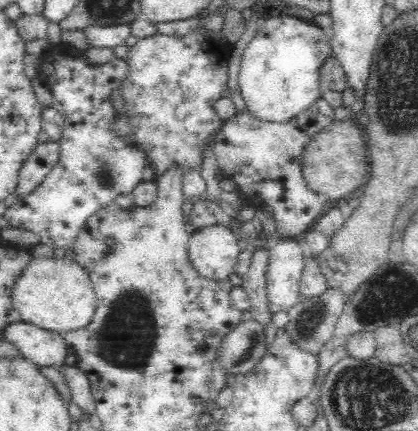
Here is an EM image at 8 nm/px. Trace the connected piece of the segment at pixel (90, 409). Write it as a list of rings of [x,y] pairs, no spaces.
[[[66,364],[59,365],[58,370],[62,373],[66,384],[71,390],[71,400],[75,402],[85,414],[94,414],[95,400],[91,391],[91,384],[87,374],[76,366]]]

